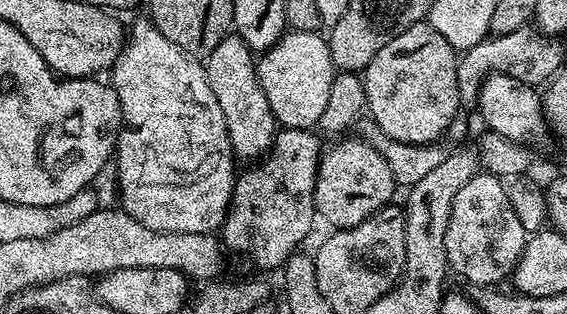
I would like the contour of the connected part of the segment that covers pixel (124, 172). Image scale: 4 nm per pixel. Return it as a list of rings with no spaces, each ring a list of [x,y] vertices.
[[[142,17],[133,23],[127,31],[128,42],[122,46],[121,55],[111,68],[111,86],[114,93],[119,97],[121,110],[119,112],[120,122],[125,122],[125,128],[120,131],[115,139],[115,163],[117,159],[117,183],[121,186],[121,203],[120,206],[135,221],[147,225],[147,229],[156,231],[170,231],[171,233],[203,233],[208,235],[216,232],[221,224],[225,222],[225,215],[229,211],[229,204],[233,201],[233,185],[235,182],[235,163],[232,143],[228,139],[227,122],[224,121],[223,112],[219,109],[219,101],[215,99],[215,94],[211,91],[211,84],[208,80],[206,64],[200,58],[188,55],[186,51],[181,51],[179,45],[167,41],[163,33],[153,26],[148,18]]]

